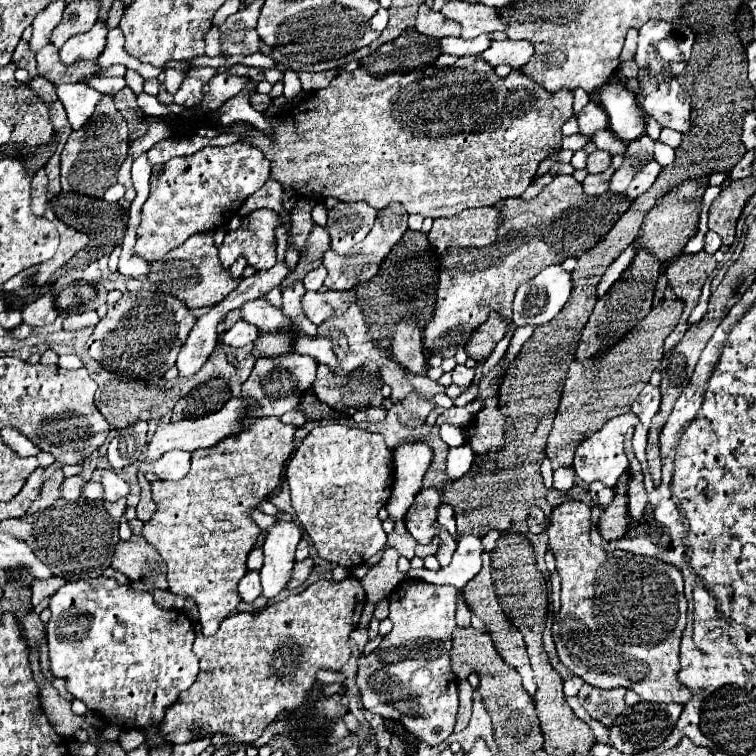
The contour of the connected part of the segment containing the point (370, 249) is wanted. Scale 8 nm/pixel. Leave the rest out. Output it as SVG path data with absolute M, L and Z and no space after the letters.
M390 204L390 206L382 208L382 210L378 210L376 222L374 222L372 230L368 232L368 236L362 242L358 242L346 256L338 256L332 250L328 250L324 254L322 264L328 270L324 288L326 290L348 290L348 288L354 288L356 284L360 284L364 280L370 280L378 272L380 262L388 256L390 248L400 240L400 236L406 230L408 230L408 212L406 212L406 208L402 204Z

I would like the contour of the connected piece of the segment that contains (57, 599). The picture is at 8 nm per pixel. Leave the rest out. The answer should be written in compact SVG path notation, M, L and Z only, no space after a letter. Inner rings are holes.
M94 578L66 582L50 600L52 618L46 624L46 638L50 650L50 664L54 676L64 676L66 690L82 700L90 712L94 712L106 724L114 724L120 730L136 728L144 732L148 748L156 748L160 742L168 742L160 732L164 712L174 704L180 692L188 690L198 676L198 660L192 652L192 642L196 638L194 626L188 616L180 610L162 610L154 604L150 592L132 590L120 586L114 578ZM118 620L128 622L128 634L124 642L112 638L112 628Z

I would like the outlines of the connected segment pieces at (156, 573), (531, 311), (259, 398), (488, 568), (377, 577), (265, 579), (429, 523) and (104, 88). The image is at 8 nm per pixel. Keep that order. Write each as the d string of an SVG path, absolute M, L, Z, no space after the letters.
M132 536L128 542L118 542L110 566L132 582L140 580L160 590L168 588L166 564L158 550L152 548L142 536Z
M550 266L522 284L513 300L512 320L515 330L524 324L538 326L552 320L566 304L570 288L570 272L564 272L560 266Z
M280 356L280 358L268 358L258 360L248 380L242 384L242 398L256 400L256 408L252 412L260 412L260 416L282 416L284 412L292 410L300 396L310 390L312 382L316 378L316 362L310 356Z
M482 554L482 570L474 576L474 580L470 580L464 590L462 590L462 598L464 602L468 604L468 608L472 610L472 614L476 614L488 628L490 632L490 638L494 640L494 646L498 648L496 652L502 656L502 660L506 664L510 664L512 668L516 668L516 672L522 676L522 684L524 684L524 690L534 696L536 692L536 684L532 680L532 668L530 668L530 662L528 662L528 654L526 654L526 646L524 646L524 640L522 640L522 632L512 624L512 620L508 620L508 616L502 612L502 606L498 602L498 596L496 596L496 588L494 588L494 580L492 580L492 562L490 562L490 554Z
M394 548L384 550L380 562L368 570L368 574L360 580L366 600L380 602L390 596L390 592L402 582L404 574L398 570L398 552Z
M278 520L266 530L262 544L264 563L260 570L260 580L262 596L268 602L284 590L294 566L294 552L300 538L300 528L288 520Z
M424 488L416 494L412 508L406 512L406 528L418 544L428 544L436 534L436 508L440 504L440 490Z
M95 77L86 79L87 84L104 94L115 95L126 86L124 77Z

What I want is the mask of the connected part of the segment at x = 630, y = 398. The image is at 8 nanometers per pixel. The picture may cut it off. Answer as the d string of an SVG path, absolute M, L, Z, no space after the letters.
M660 300L658 306L650 310L640 324L632 332L628 332L616 346L610 346L606 352L586 358L574 360L568 368L560 406L554 416L554 426L548 436L546 456L552 462L552 468L560 468L572 464L576 446L598 432L602 424L606 424L616 414L630 412L632 402L638 398L638 392L648 384L652 372L660 366L662 360L662 342L674 330L682 314L682 300Z

